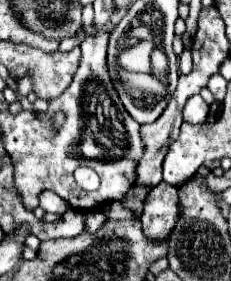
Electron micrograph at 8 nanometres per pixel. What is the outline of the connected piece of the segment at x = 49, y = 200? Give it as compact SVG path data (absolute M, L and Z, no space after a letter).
M42 192L40 194L40 208L44 208L46 212L64 214L68 210L68 204L60 196L56 196L54 192Z

